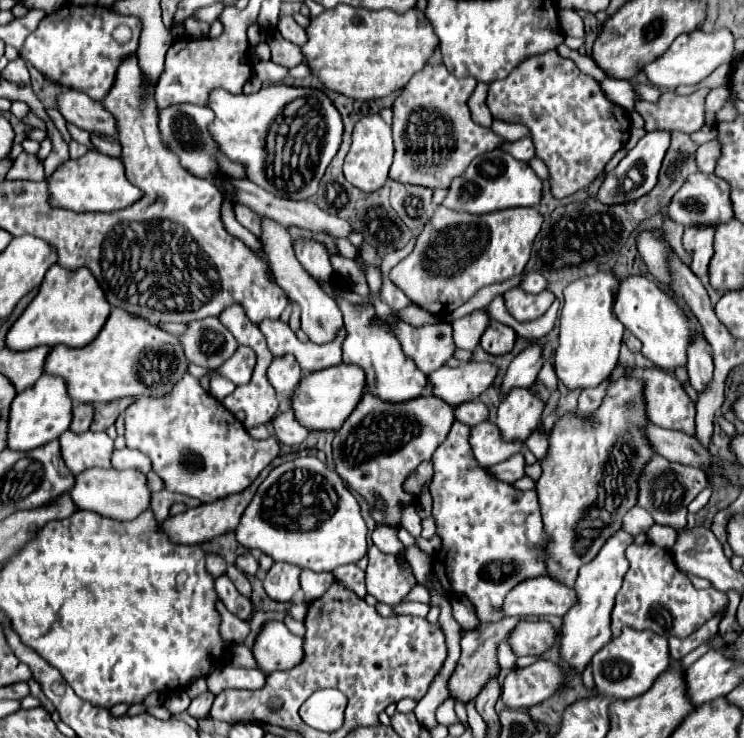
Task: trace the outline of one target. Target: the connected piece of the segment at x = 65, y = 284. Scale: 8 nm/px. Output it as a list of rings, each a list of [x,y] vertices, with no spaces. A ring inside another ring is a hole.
[[[53,264],[41,282],[39,294],[9,328],[5,346],[11,350],[29,350],[35,346],[57,346],[57,344],[65,344],[69,348],[87,346],[87,342],[91,342],[103,328],[105,320],[109,318],[109,310],[111,308],[109,302],[105,300],[101,286],[87,268],[65,270]],[[43,338],[55,338],[55,340],[67,338],[67,340],[43,342]]]

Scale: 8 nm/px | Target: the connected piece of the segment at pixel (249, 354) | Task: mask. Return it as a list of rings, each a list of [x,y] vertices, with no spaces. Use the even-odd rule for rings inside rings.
[[[239,346],[239,350],[227,362],[223,362],[219,370],[213,370],[213,372],[241,386],[251,380],[253,366],[255,366],[255,352],[249,346]]]

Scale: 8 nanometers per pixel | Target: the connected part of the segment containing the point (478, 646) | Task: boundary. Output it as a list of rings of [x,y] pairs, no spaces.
[[[511,616],[511,618],[503,618],[503,622],[487,622],[487,624],[479,624],[473,630],[465,630],[463,638],[461,638],[461,658],[459,664],[449,680],[449,688],[455,700],[459,702],[469,702],[473,700],[479,690],[483,690],[483,682],[487,682],[487,678],[491,678],[491,674],[499,674],[501,666],[497,662],[497,648],[501,642],[507,640],[507,634],[511,634],[511,628],[515,628],[519,624],[519,616]]]

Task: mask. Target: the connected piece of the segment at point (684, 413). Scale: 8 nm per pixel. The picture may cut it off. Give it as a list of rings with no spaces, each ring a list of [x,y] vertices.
[[[635,368],[633,374],[645,380],[649,422],[695,436],[695,402],[681,388],[679,380],[661,368]]]

